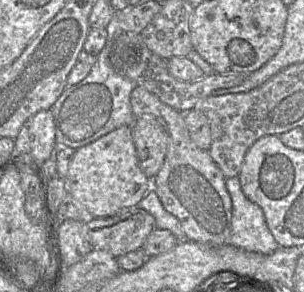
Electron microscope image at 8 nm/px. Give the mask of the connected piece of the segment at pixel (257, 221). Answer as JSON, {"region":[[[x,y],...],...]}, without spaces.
{"region":[[[238,177],[226,179],[232,200],[230,244],[246,251],[271,254],[279,248],[262,208],[243,193]]]}

